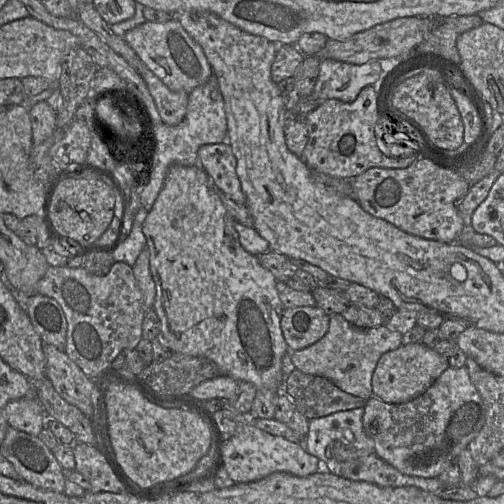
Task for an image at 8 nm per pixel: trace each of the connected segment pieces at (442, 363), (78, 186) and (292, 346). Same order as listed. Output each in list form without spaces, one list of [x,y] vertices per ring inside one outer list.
[[[421,342],[401,345],[380,357],[372,375],[373,396],[389,404],[406,403],[424,393],[448,367],[448,357]]]
[[[83,172],[63,179],[55,189],[49,207],[49,218],[54,231],[66,236],[81,247],[96,243],[110,226],[115,208],[116,192],[107,178]]]
[[[317,306],[285,309],[281,329],[290,351],[304,349],[325,336],[330,316]]]

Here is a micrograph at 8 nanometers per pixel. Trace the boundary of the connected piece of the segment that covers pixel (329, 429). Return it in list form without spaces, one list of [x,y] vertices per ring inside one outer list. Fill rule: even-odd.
[[[360,407],[309,420],[309,431],[303,441],[306,451],[317,457],[321,461],[322,468],[331,474],[380,487],[414,486],[440,496],[446,487],[438,477],[422,478],[405,475],[377,455],[373,440],[363,429],[363,414],[364,407]]]

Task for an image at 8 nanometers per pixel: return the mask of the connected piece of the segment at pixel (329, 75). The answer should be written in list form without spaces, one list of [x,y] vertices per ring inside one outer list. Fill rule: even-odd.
[[[322,59],[311,95],[321,101],[338,99],[353,102],[364,87],[373,85],[379,79],[381,72],[378,60],[357,65]]]

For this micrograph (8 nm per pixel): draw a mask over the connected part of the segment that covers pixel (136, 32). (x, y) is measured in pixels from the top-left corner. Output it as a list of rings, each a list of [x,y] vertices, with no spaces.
[[[176,19],[164,23],[146,21],[127,31],[123,39],[145,66],[172,91],[190,93],[213,73],[201,46]]]

